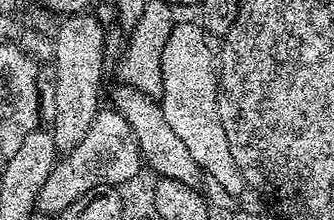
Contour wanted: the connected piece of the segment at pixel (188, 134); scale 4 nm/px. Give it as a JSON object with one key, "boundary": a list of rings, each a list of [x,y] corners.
{"boundary":[[[197,20],[175,24],[168,43],[164,43],[162,56],[162,114],[172,131],[188,147],[188,152],[205,175],[213,175],[228,193],[240,203],[252,196],[250,184],[244,179],[232,151],[228,148],[228,135],[224,135],[224,123],[220,123],[218,110],[218,59],[220,41]]]}

